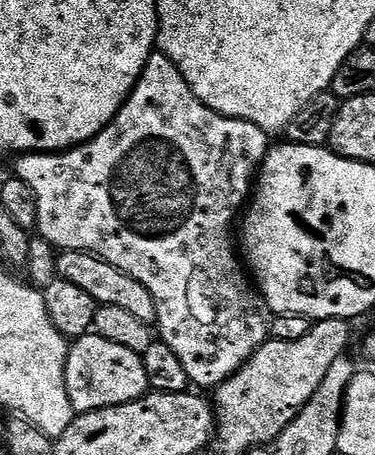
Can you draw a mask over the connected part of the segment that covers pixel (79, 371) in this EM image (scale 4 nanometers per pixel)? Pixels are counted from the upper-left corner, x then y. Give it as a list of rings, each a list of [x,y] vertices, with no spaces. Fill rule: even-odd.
[[[94,331],[70,342],[65,363],[65,387],[76,414],[133,403],[149,391],[142,356],[129,351],[129,347],[101,339]]]

